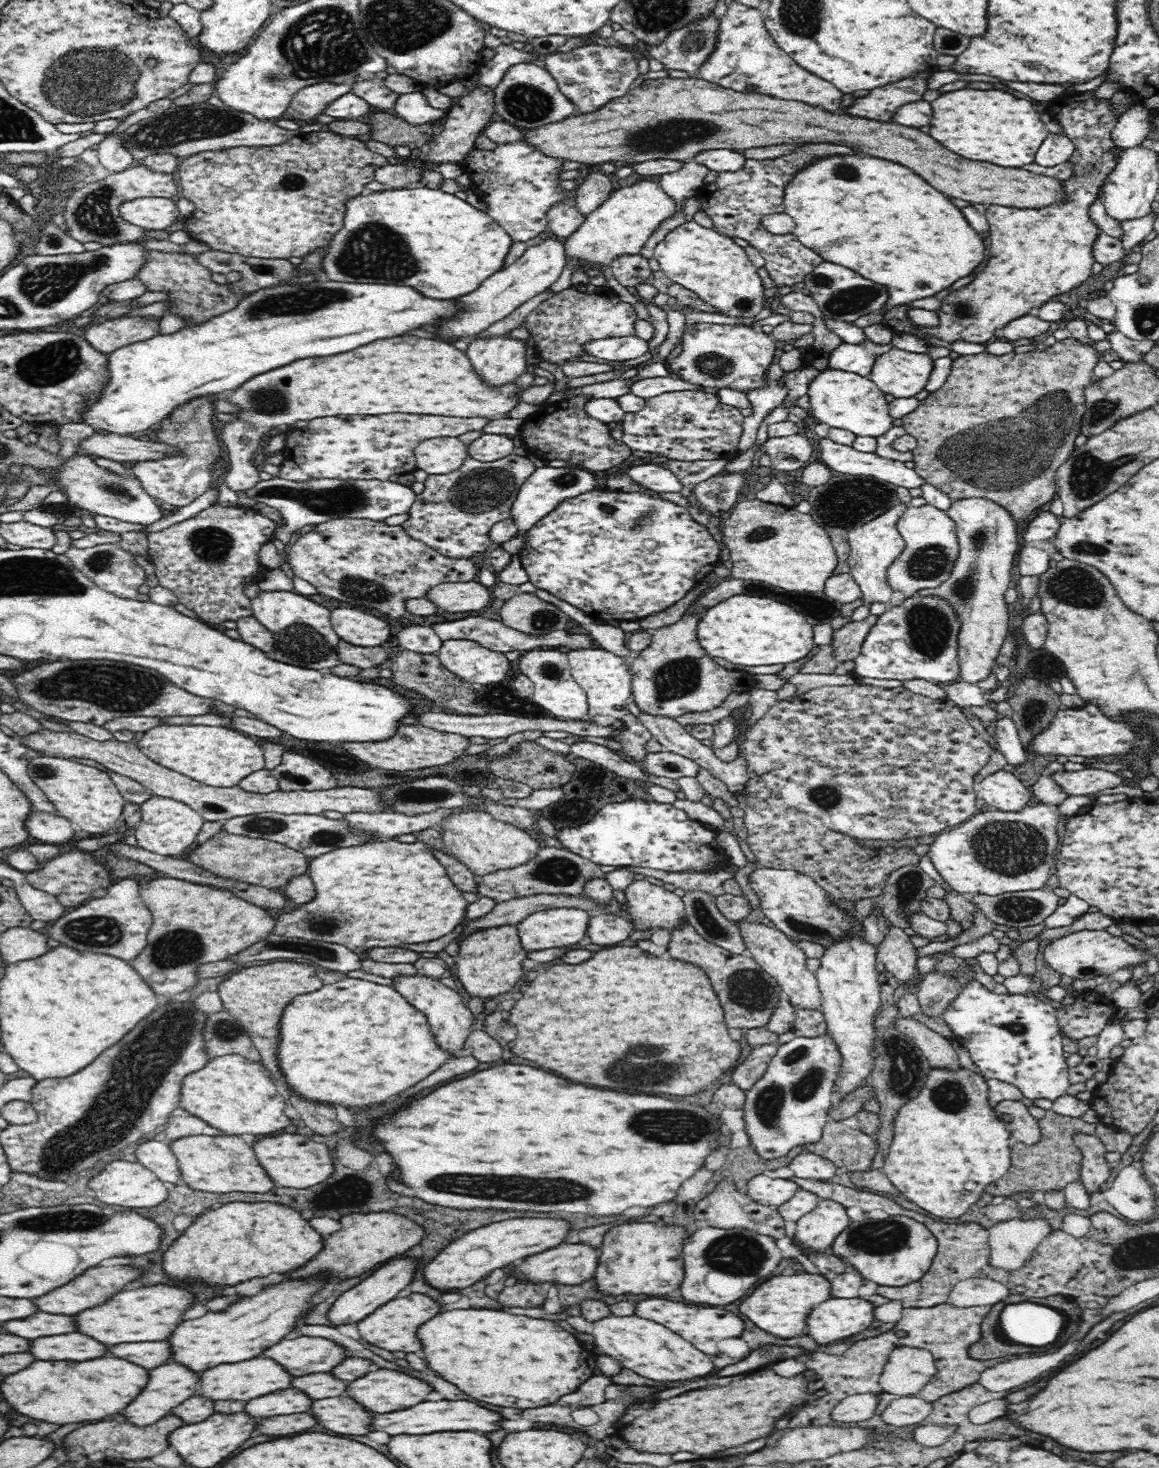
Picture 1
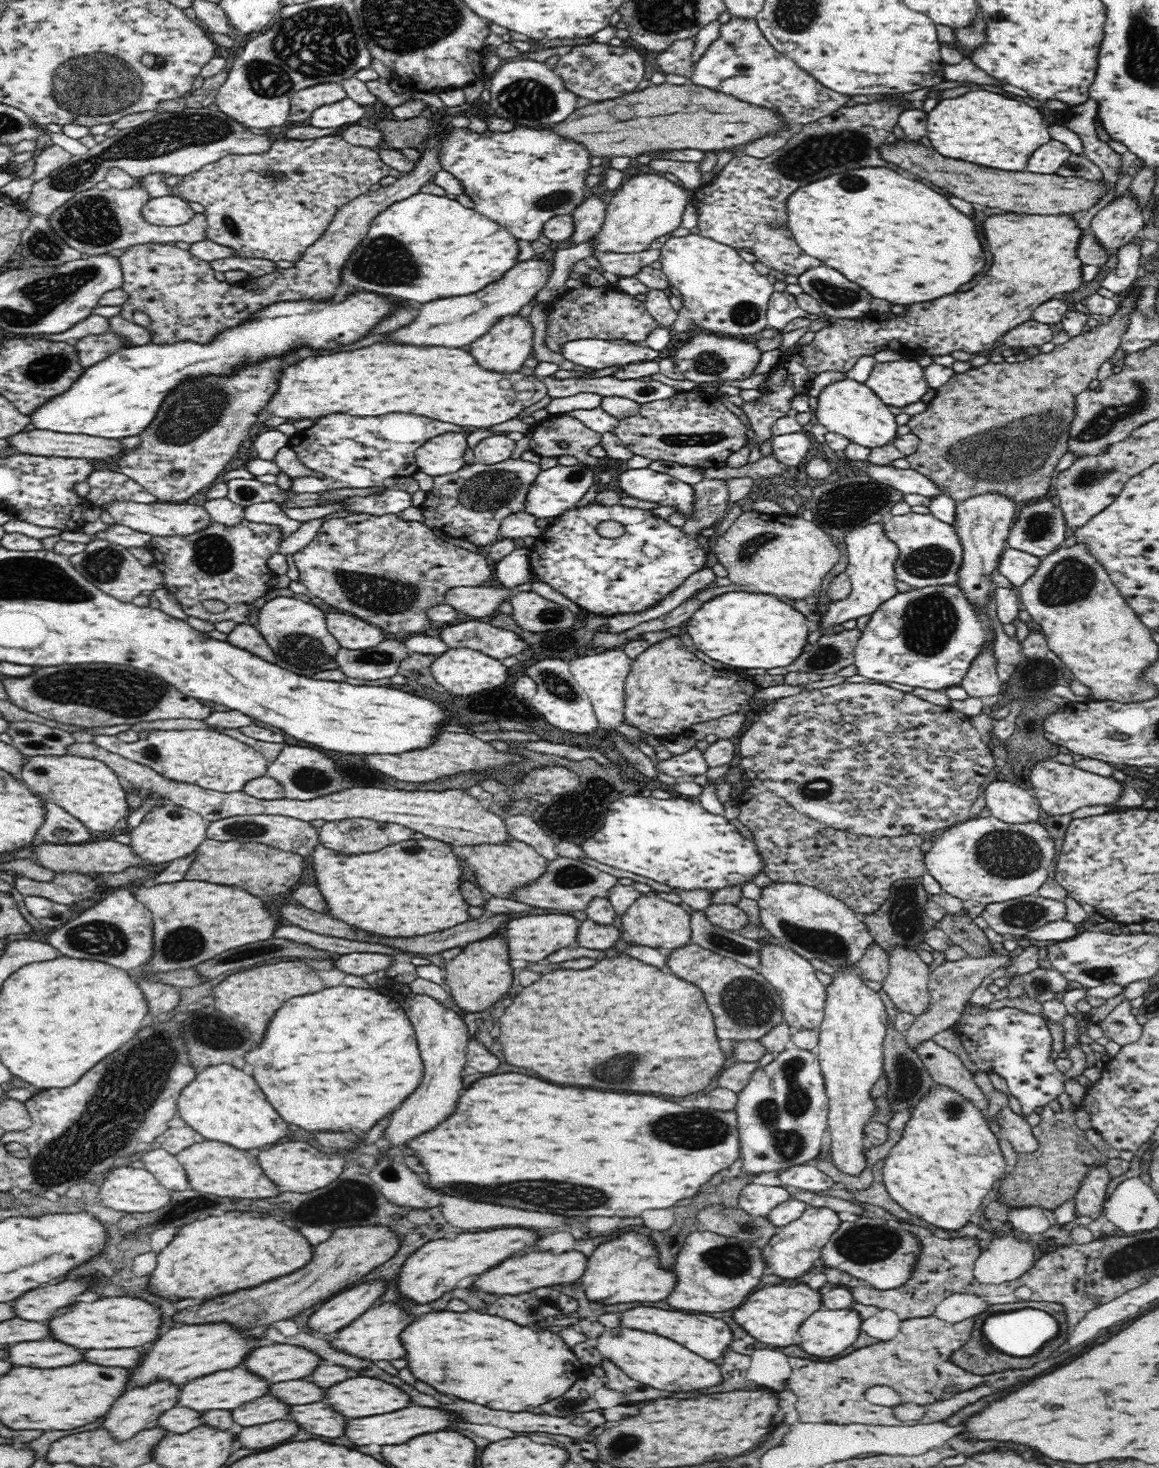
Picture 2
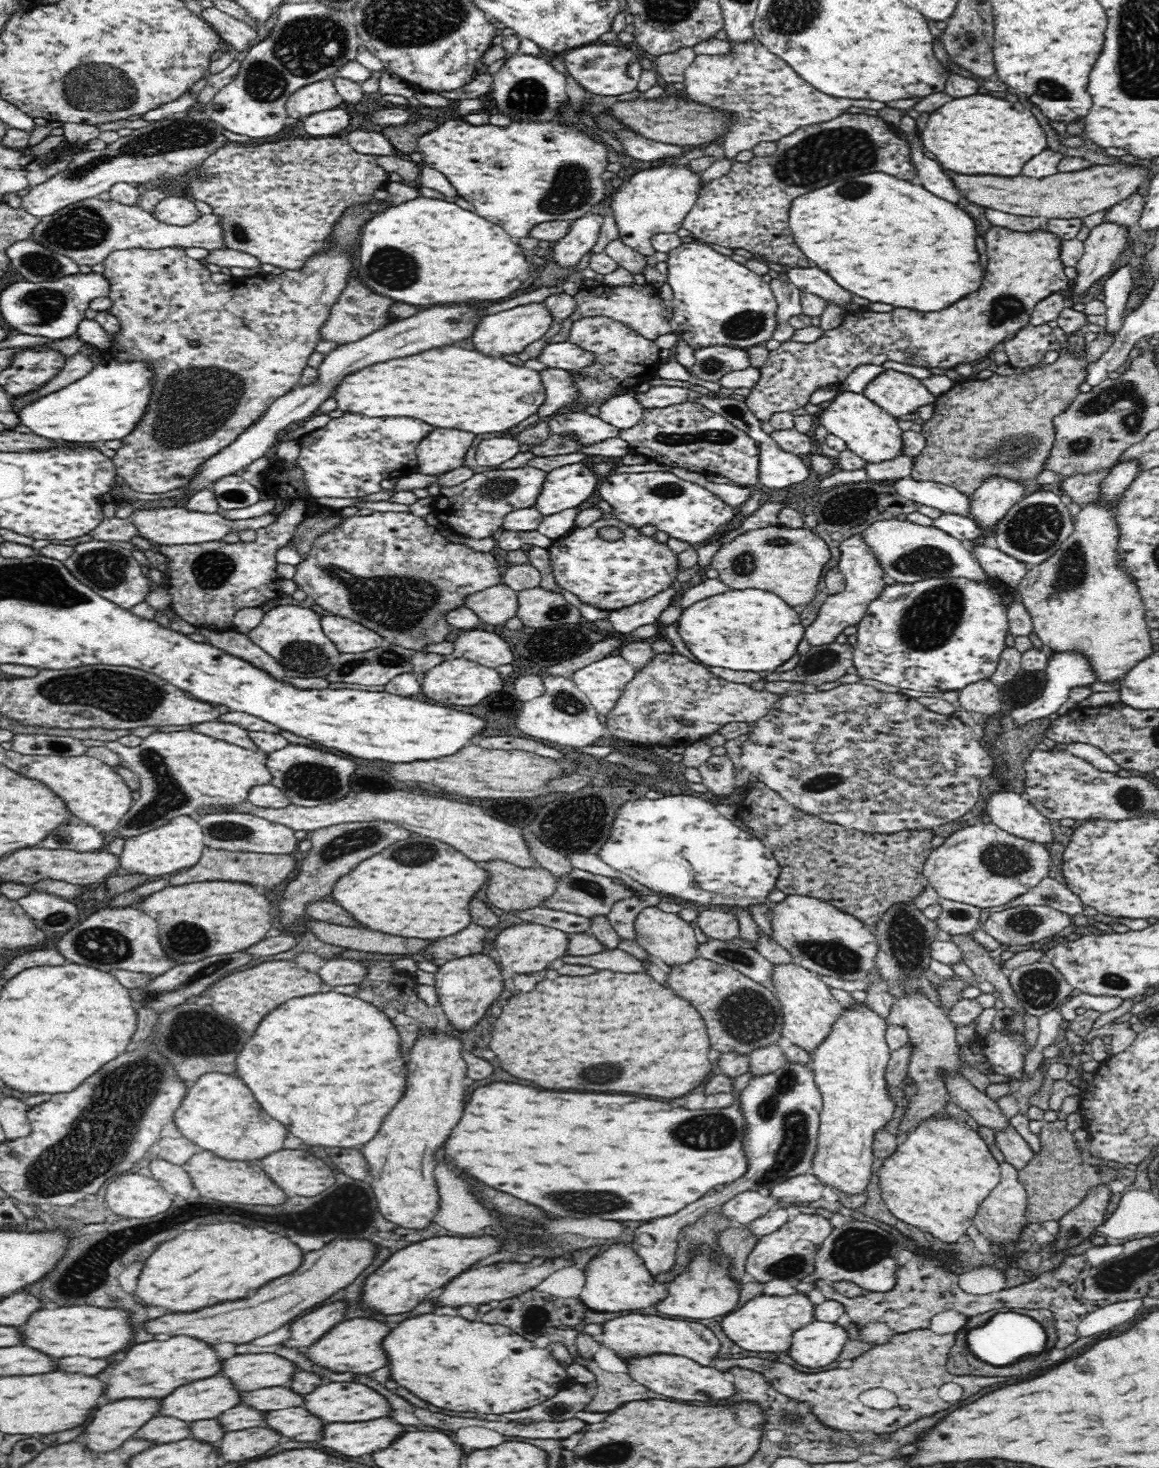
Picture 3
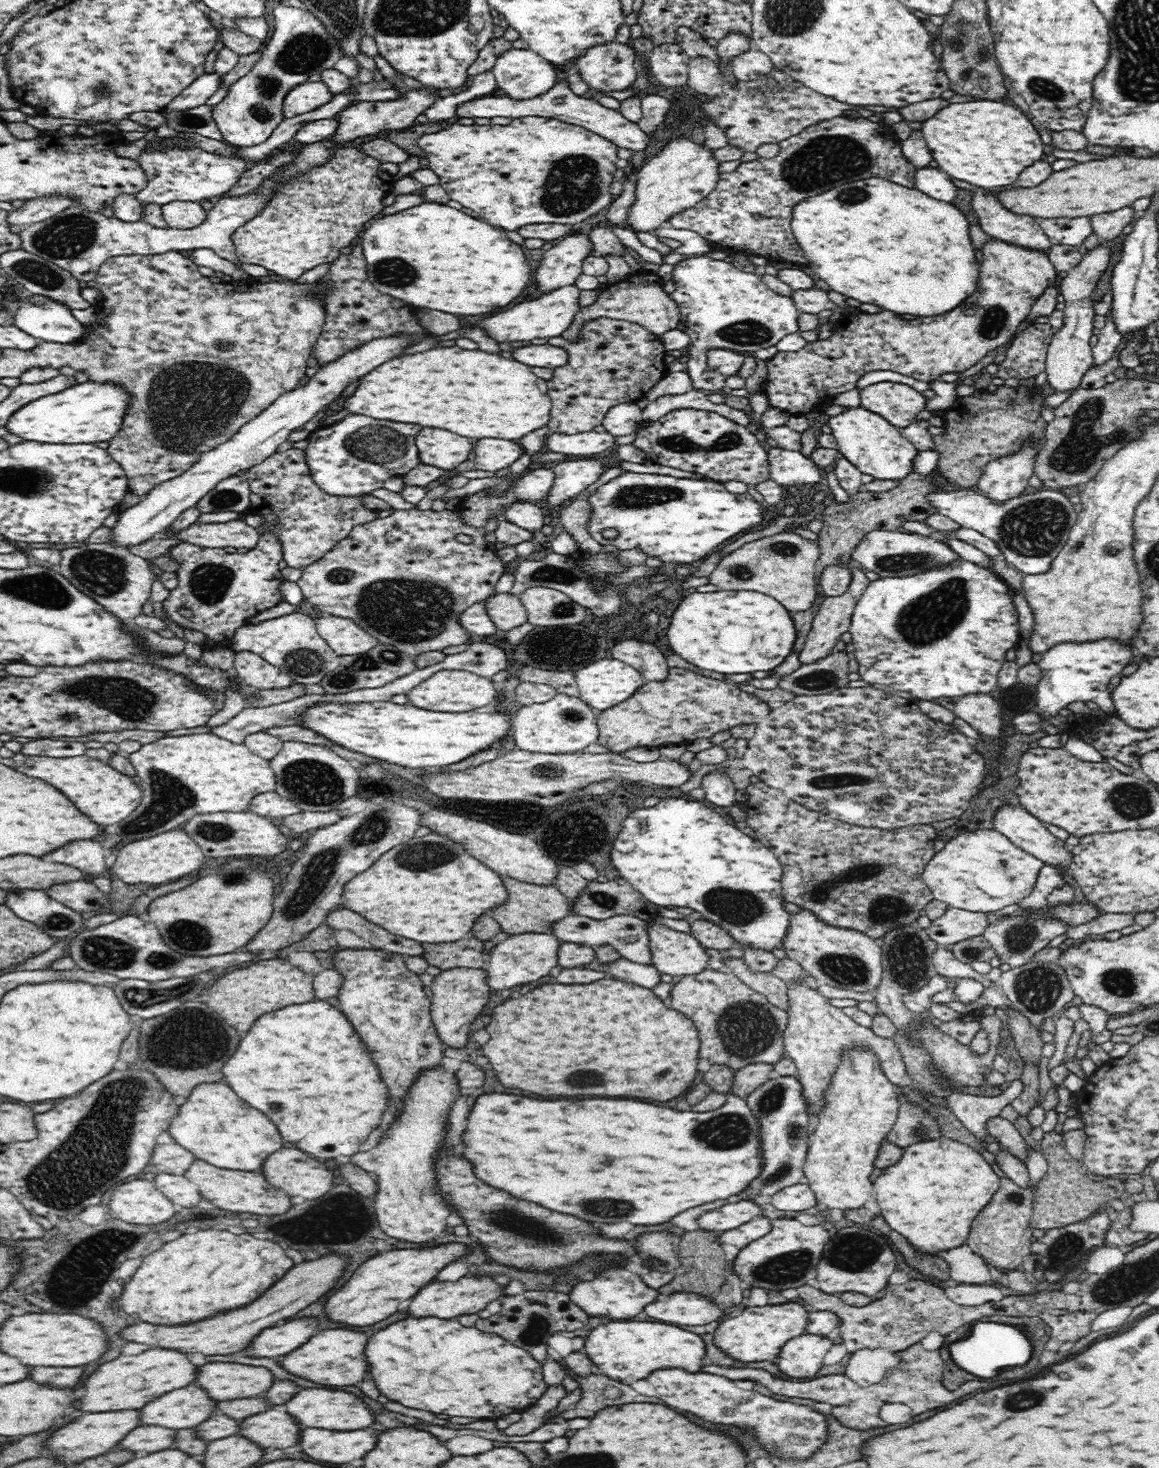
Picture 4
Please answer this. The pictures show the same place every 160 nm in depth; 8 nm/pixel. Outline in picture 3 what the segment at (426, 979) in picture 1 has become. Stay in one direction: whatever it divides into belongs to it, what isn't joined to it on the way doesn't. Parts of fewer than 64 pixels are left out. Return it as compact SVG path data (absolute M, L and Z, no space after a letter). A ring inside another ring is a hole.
M427 1031L410 1052L410 1072L402 1100L386 1116L376 1136L359 1151L368 1162L377 1204L386 1220L402 1228L422 1230L432 1224L438 1210L434 1168L436 1152L442 1148L464 1110L464 1080L467 1067L462 1059L462 1041L454 1036Z

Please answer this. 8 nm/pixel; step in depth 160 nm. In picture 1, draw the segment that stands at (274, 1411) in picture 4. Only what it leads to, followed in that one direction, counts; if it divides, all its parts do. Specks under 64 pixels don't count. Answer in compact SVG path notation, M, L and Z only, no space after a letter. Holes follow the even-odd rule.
M347 1394L313 1400L310 1412L318 1420L318 1426L342 1436L368 1434L370 1420L374 1416L372 1412L366 1412L362 1406L358 1406L358 1402Z

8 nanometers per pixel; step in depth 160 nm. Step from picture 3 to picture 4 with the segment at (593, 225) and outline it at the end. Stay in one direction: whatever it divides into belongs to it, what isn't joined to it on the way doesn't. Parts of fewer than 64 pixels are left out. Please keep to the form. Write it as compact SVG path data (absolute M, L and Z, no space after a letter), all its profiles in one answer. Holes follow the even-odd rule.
M571 232L564 240L544 252L532 272L532 282L543 294L575 284L582 272L583 260L590 255L592 248L588 234Z

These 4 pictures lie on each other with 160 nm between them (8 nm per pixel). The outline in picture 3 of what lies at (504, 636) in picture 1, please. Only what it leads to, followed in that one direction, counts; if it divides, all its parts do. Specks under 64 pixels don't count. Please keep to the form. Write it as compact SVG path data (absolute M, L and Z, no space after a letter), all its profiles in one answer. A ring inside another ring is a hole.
M480 627L463 631L455 639L451 658L467 658L479 662L486 668L498 668L510 664L513 660L513 649L498 634L481 630Z

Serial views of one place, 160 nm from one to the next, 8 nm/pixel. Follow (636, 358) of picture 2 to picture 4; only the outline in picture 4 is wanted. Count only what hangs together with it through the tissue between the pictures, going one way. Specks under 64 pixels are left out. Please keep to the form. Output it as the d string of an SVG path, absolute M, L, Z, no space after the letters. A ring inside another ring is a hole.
M520 344L515 345L512 350L512 358L526 366L556 368L564 366L568 359L568 353L564 349L551 346L550 344L530 345L520 348Z

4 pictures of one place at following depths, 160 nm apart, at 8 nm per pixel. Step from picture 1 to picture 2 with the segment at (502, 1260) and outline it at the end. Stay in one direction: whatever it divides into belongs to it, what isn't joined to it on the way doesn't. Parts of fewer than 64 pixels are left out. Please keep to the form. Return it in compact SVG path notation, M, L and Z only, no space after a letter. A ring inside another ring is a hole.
M500 1228L500 1230L470 1232L470 1234L466 1231L456 1236L454 1240L448 1238L432 1240L406 1258L396 1280L396 1290L404 1300L414 1304L426 1304L438 1300L444 1292L452 1290L462 1278L482 1274L484 1270L500 1264L504 1258L516 1254L518 1250L532 1246L536 1240L538 1240L536 1232L524 1228Z

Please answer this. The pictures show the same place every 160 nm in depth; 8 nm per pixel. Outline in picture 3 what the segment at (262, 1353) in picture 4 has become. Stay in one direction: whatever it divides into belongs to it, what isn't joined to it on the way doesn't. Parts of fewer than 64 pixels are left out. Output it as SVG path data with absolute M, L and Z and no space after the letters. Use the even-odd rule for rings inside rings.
M334 1302L330 1306L322 1306L302 1318L298 1318L296 1322L290 1324L290 1338L282 1342L282 1346L288 1348L300 1348L300 1346L310 1346L314 1344L318 1338L322 1338L332 1326L336 1326L338 1322L342 1322L344 1318L344 1302Z

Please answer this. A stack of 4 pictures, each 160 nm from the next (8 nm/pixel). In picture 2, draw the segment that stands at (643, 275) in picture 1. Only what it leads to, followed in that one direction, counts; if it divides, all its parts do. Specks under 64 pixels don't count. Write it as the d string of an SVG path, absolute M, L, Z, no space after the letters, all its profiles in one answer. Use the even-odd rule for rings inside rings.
M650 248L642 252L634 252L634 254L596 251L592 255L600 262L604 271L612 272L618 277L636 277L642 267L659 260L660 250Z

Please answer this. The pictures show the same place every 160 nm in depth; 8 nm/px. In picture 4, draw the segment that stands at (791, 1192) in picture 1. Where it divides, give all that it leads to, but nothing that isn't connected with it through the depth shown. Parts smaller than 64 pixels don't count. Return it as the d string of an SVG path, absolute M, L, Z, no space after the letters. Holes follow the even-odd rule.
M740 1200L736 1204L726 1204L720 1210L712 1210L698 1218L697 1228L718 1232L729 1231L762 1216L762 1209L751 1200Z

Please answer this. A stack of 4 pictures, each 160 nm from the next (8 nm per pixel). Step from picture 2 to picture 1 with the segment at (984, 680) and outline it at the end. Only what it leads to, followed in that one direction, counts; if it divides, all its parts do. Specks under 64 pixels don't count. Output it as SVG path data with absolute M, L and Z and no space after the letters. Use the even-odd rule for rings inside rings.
M965 498L952 501L946 513L955 522L960 549L959 558L953 565L950 577L944 583L941 583L936 589L922 590L920 594L944 598L948 604L952 605L952 610L956 612L961 623L960 633L958 633L959 680L977 684L986 680L990 672L996 668L994 662L1007 638L1010 613L1004 596L1006 590L1016 584L1016 581L1011 578L1011 570L1014 558L1020 549L1018 548L1018 527L1008 510L985 498Z

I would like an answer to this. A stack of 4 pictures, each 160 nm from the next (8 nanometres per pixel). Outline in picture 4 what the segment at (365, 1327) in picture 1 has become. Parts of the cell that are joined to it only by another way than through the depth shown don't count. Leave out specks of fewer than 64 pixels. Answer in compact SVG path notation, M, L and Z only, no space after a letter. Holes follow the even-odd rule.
M322 1330L320 1334L312 1336L304 1346L290 1352L288 1356L278 1358L279 1363L293 1376L320 1384L320 1386L350 1386L366 1378L368 1364L364 1358L364 1342L366 1334L354 1330Z

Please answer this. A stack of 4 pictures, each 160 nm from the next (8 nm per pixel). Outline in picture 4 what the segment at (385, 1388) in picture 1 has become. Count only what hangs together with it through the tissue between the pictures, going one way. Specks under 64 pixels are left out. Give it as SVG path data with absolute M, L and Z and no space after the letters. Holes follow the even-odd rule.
M317 1386L316 1388L300 1389L288 1402L281 1407L292 1415L300 1428L324 1428L324 1430L360 1430L372 1424L372 1414L366 1404L350 1392L330 1390Z

